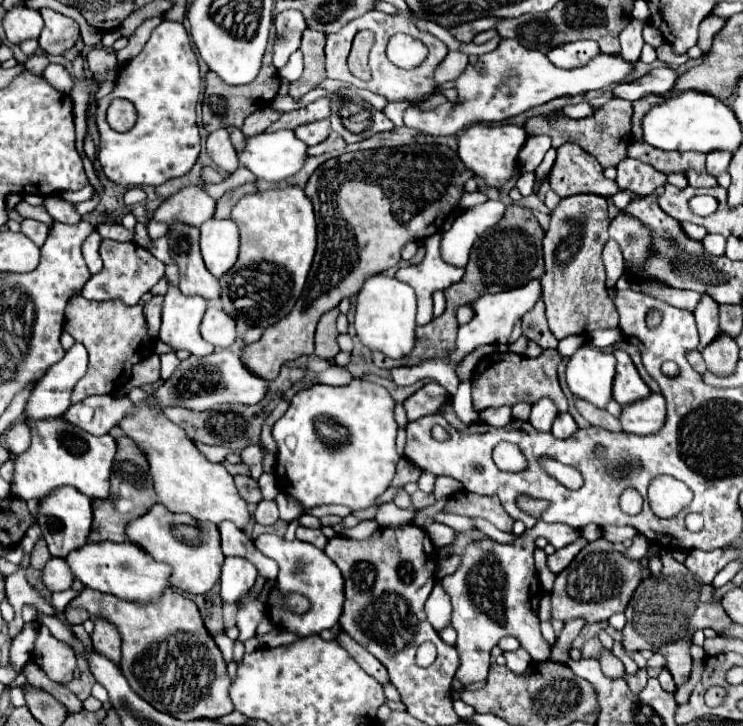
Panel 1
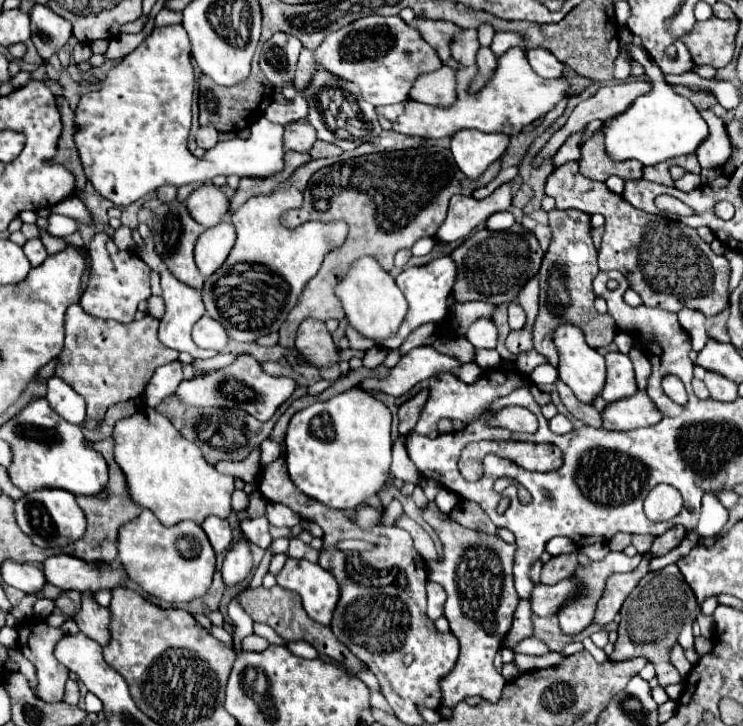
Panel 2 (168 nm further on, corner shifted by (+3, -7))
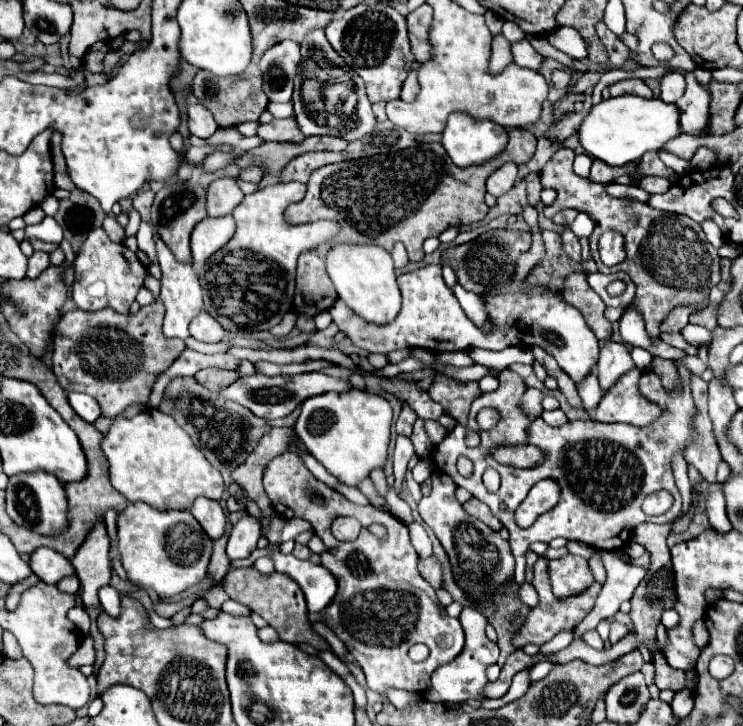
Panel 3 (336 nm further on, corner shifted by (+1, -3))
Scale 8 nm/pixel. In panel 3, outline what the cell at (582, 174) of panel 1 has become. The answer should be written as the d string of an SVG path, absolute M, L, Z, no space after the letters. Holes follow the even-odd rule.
M560 147L540 171L542 187L550 187L558 193L554 205L546 207L544 213L546 217L554 217L558 211L572 207L576 211L586 211L596 221L596 229L590 235L590 247L598 271L600 273L626 271L630 275L630 279L636 283L634 307L642 311L648 335L652 339L658 339L660 323L672 309L680 305L696 307L710 299L712 275L714 275L714 287L720 283L718 251L712 247L712 243L706 241L700 223L684 215L660 213L658 209L652 209L640 201L610 197L604 185L578 177L572 169L572 161L574 161L574 151L568 147ZM606 231L616 231L624 237L626 259L614 267L606 267L598 255L598 239Z

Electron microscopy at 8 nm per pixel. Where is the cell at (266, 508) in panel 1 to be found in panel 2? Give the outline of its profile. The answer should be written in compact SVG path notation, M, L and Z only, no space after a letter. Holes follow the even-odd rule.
M258 517L258 519L244 519L242 521L242 533L248 535L248 539L262 547L262 549L268 549L270 543L272 543L272 537L268 533L268 519L266 517Z

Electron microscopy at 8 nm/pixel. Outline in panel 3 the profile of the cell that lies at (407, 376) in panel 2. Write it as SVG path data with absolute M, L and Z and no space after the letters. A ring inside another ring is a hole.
M254 373L254 375L240 375L232 385L220 389L218 395L248 407L256 417L270 421L270 419L286 417L308 397L322 395L322 393L328 393L328 391L342 393L342 391L350 391L350 389L352 389L350 381L330 377L330 375L324 375L324 373L302 373L302 375L290 375L290 377L266 377L262 373Z

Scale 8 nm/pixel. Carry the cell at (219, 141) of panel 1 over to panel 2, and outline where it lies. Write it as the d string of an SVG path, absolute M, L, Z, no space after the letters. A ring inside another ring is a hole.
M206 125L206 127L198 129L198 133L196 133L196 145L200 149L210 149L216 143L218 143L218 131L212 125Z

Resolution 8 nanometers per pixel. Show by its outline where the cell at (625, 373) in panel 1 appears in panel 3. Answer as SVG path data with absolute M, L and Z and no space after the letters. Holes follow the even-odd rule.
M606 341L600 349L600 361L596 365L596 373L598 373L602 391L608 391L610 387L614 387L616 381L634 367L636 365L630 357L628 347L624 347L624 343Z

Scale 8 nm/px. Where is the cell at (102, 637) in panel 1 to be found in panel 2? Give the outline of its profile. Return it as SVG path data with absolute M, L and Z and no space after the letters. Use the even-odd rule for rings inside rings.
M82 593L82 609L78 611L78 617L74 617L74 621L78 623L78 627L84 635L98 641L102 647L108 643L110 611L96 603L94 593Z

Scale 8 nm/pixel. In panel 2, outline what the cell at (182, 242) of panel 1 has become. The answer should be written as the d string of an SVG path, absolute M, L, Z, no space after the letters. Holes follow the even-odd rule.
M178 199L170 201L170 203L162 203L152 211L152 239L156 245L156 253L168 265L168 269L174 273L176 279L180 279L182 283L186 283L194 289L202 289L202 285L204 285L204 277L200 275L200 271L194 263L194 243L202 231L204 231L204 227L198 225L190 217L186 205Z

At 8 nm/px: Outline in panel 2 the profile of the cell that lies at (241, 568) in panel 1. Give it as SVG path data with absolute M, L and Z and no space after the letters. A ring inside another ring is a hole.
M240 535L238 541L226 551L222 577L226 585L238 585L244 581L252 571L252 553L250 553L250 541L246 535Z

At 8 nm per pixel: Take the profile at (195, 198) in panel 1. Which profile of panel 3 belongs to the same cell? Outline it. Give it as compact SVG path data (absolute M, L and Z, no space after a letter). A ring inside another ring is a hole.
M222 177L210 183L206 191L206 211L208 217L230 215L232 209L244 199L244 193L238 189L232 177Z

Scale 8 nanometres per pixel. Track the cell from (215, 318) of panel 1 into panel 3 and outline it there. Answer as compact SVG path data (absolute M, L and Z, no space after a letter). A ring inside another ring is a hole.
M202 311L190 323L190 335L202 343L218 343L224 339L226 329L214 317L210 317L206 311Z

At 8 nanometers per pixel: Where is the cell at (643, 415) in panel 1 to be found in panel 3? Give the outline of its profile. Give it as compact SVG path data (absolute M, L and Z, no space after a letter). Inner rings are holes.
M632 369L610 391L606 391L602 401L594 409L594 419L602 421L602 423L632 423L632 425L648 425L648 423L658 421L662 415L662 409L640 393L640 389L638 389L640 375L642 375L640 369Z

